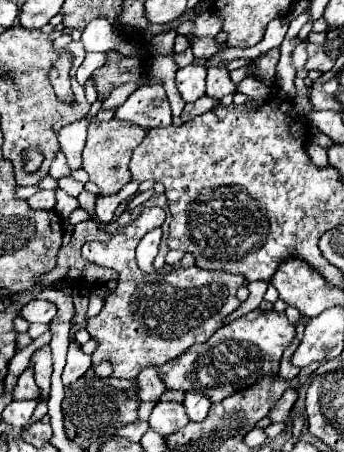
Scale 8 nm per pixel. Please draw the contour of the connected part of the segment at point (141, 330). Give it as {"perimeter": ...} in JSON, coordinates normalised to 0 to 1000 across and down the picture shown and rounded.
{"perimeter":[[[436,458],[314,533],[256,533],[238,542],[247,573],[346,602],[337,639],[302,662],[297,688],[250,719],[250,732],[285,759],[267,781],[267,816],[279,816],[297,799],[314,799],[326,808],[326,838],[395,838],[413,816],[459,812],[512,794],[570,754],[599,754],[698,675],[686,639],[715,631],[703,608],[599,600],[581,591],[512,591],[494,604],[430,608],[395,586],[390,551],[407,529],[430,511],[465,502],[477,485],[483,471],[465,458]]]}

